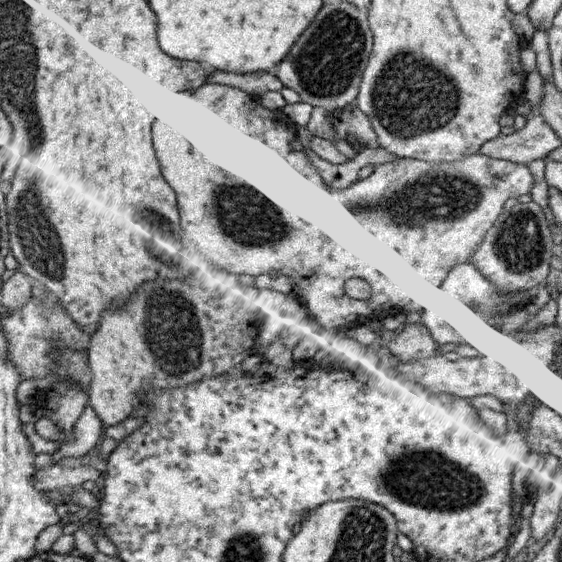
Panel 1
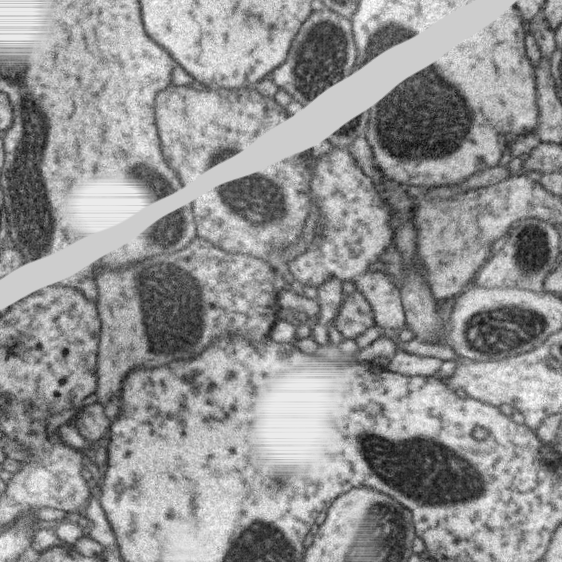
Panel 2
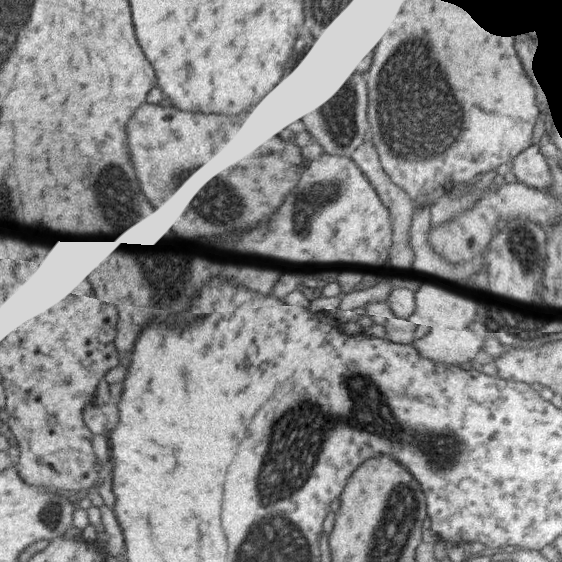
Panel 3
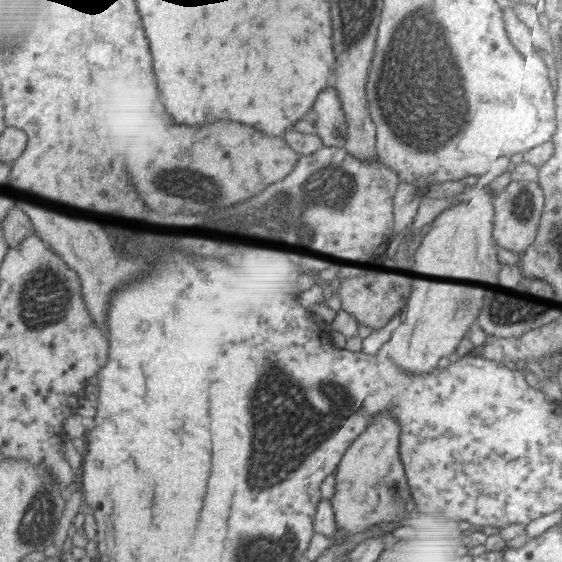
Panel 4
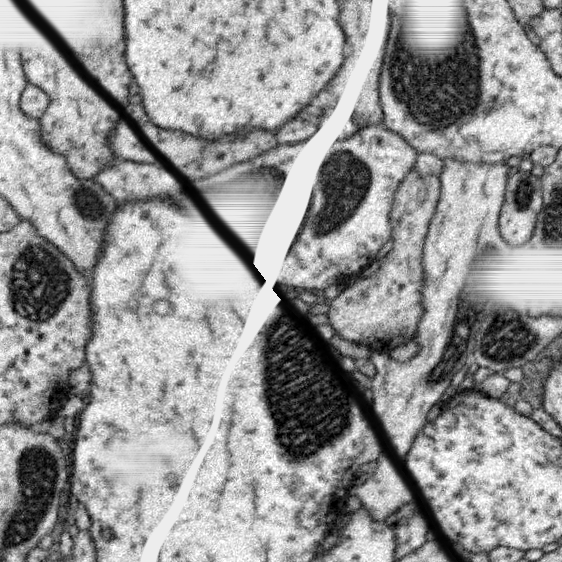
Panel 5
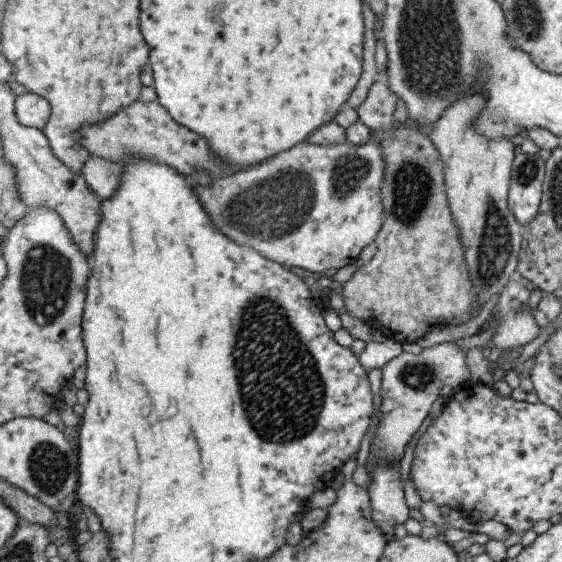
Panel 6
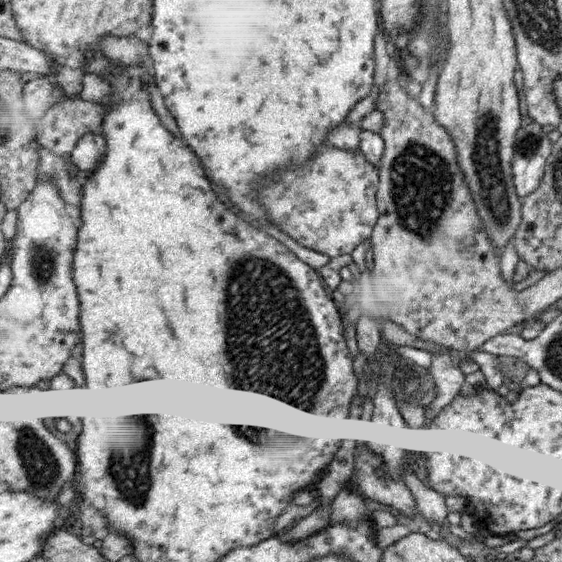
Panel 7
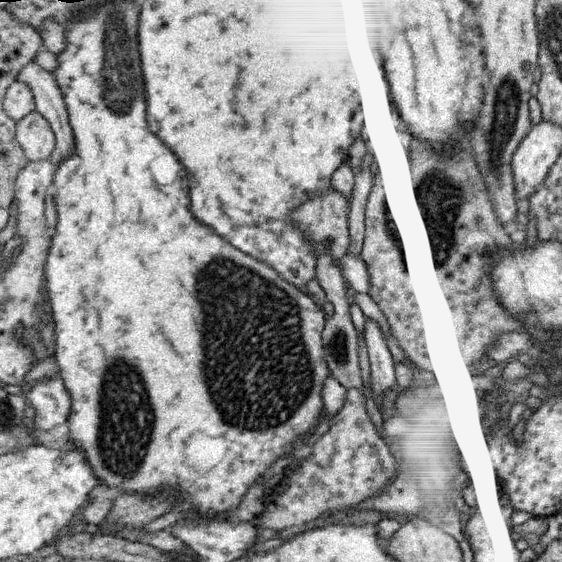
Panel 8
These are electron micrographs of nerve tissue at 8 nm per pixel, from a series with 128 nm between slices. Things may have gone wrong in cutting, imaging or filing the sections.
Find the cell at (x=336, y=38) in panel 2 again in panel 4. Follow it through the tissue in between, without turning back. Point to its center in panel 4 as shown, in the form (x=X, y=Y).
(x=330, y=124)

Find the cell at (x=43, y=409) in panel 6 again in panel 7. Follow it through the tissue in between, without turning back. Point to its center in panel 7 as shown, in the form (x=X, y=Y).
(x=36, y=328)

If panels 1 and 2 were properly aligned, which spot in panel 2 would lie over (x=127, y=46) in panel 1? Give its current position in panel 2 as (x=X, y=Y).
(x=117, y=40)

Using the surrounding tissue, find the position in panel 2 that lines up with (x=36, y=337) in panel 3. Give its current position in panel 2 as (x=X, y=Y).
(x=20, y=361)

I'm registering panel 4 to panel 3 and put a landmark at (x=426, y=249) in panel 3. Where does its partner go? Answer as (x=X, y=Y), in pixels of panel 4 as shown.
(x=420, y=242)

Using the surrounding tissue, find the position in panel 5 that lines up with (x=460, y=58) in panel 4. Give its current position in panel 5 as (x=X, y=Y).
(x=474, y=49)

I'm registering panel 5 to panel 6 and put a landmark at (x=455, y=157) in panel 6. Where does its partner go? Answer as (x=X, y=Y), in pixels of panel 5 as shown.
(x=455, y=166)

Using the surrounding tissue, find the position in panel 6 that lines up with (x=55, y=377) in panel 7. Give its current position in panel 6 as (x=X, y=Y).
(x=53, y=387)

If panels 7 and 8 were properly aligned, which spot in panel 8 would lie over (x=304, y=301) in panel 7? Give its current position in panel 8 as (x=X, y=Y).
(x=295, y=317)

